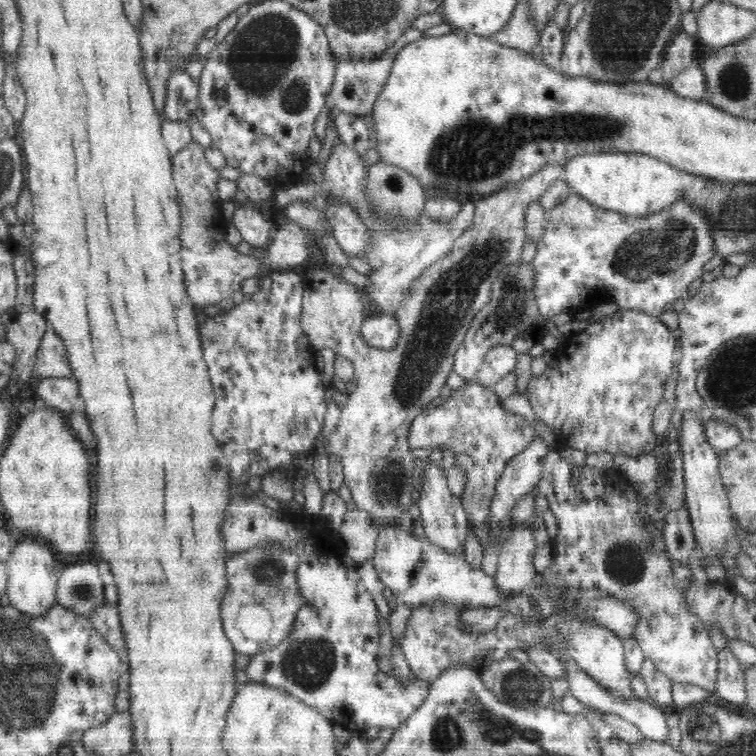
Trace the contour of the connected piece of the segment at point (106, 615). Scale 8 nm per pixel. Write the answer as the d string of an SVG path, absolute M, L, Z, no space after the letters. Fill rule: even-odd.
M102 604L100 608L94 610L94 614L90 616L90 622L94 625L94 628L108 645L112 646L112 649L118 649L121 646L125 646L125 636L123 635L122 625L118 620L118 610L116 610L116 604Z

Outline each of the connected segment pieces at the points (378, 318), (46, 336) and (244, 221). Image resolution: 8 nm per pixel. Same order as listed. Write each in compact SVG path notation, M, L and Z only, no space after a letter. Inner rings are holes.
M367 312L362 326L361 337L372 347L393 349L400 334L395 317L380 312Z
M48 327L43 334L33 370L40 378L64 378L73 374L64 341L52 328Z
M244 204L237 207L230 221L241 234L243 240L253 247L262 247L270 240L270 230L274 227L271 218Z

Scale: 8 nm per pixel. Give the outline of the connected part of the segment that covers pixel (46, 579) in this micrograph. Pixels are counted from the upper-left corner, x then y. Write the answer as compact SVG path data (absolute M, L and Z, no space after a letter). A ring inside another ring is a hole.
M25 536L18 542L5 561L7 566L8 602L19 612L38 618L44 616L56 603L58 573L60 567L54 559L54 552L40 541Z

